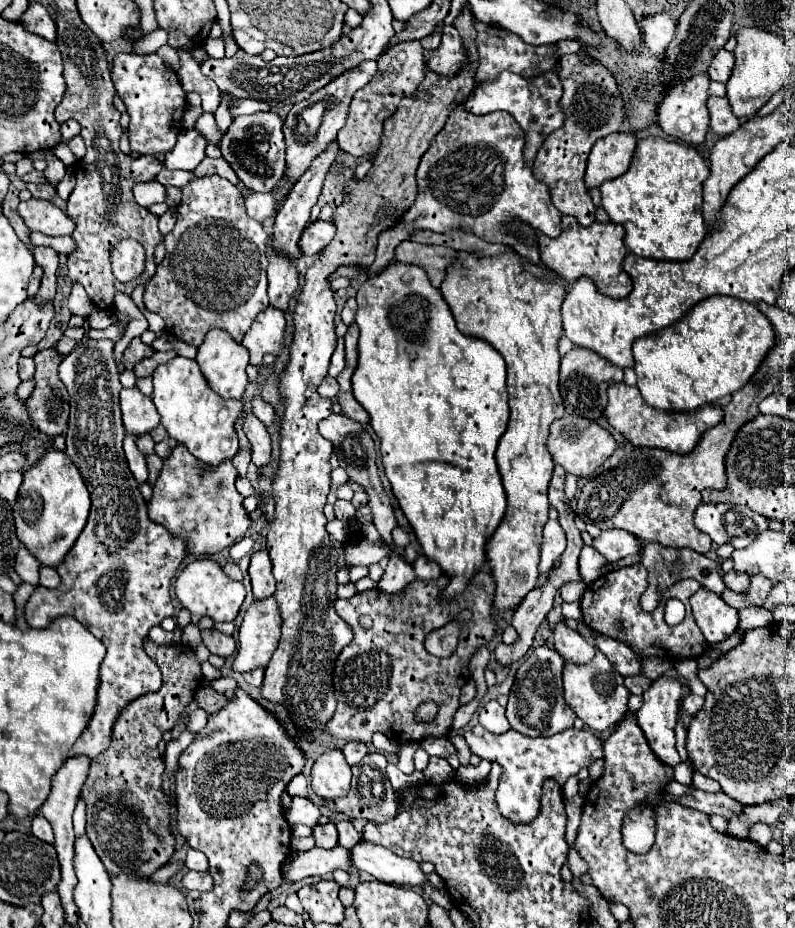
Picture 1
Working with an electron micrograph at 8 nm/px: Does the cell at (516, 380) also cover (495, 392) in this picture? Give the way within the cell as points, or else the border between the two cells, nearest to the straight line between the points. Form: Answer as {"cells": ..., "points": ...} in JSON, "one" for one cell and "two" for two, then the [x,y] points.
{"cells":"two","points":[[480,339],[491,344],[501,354],[506,364],[506,385],[510,418],[507,429],[503,436],[501,436],[497,447]]}

